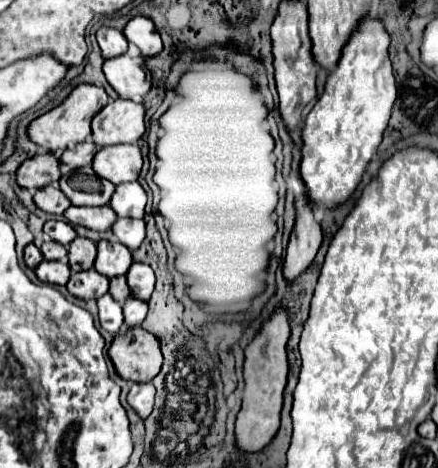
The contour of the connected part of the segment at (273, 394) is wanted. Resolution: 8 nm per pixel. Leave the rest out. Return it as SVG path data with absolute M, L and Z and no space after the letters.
M285 307L275 309L275 313L259 327L251 343L245 347L245 391L243 405L237 415L235 439L241 451L263 449L279 429L279 413L283 405L283 389L287 385L289 361L287 361L287 341L291 335L289 313Z

